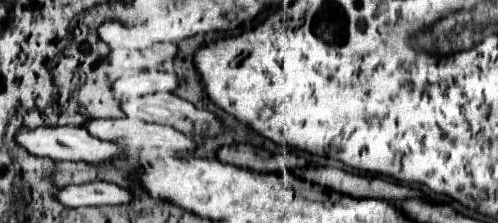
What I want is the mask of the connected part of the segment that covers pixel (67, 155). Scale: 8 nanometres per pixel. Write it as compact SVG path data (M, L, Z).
M48 125L46 127L36 127L36 129L22 127L16 133L16 143L20 143L20 147L24 147L28 153L32 153L36 157L50 157L50 159L56 159L56 161L102 163L102 161L108 161L112 157L122 155L122 149L116 143L96 139L84 127L48 127Z

